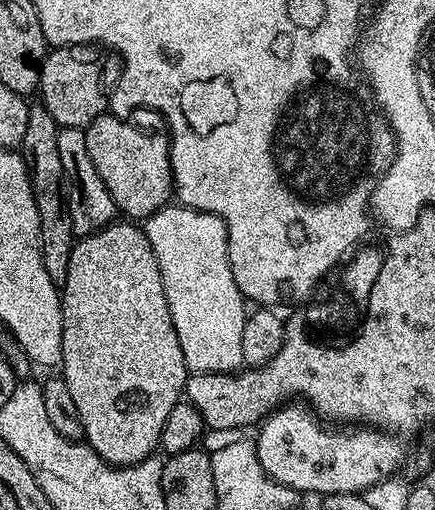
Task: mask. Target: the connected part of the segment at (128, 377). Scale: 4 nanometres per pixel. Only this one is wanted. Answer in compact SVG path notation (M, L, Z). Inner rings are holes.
M115 221L100 228L99 231L94 231L91 235L81 236L72 249L72 257L68 261L68 277L65 283L61 284L60 294L62 297L62 324L64 325L60 377L68 385L68 390L72 392L76 413L80 413L80 425L84 425L85 442L90 444L90 448L102 460L114 467L136 465L159 450L164 421L168 421L168 413L172 413L172 409L183 398L188 374L184 353L180 349L180 341L176 337L176 325L172 325L168 297L164 297L160 265L156 261L156 253L152 253L152 245L148 241L145 230L134 221Z

